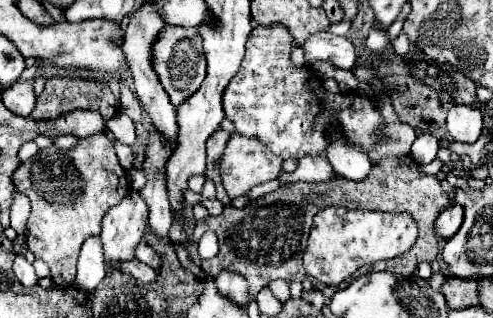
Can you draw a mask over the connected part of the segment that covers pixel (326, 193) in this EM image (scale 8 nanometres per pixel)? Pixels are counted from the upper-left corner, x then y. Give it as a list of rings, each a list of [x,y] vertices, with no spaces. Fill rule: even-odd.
[[[387,156],[379,162],[375,162],[371,166],[371,172],[365,180],[361,182],[349,182],[347,178],[335,174],[335,178],[331,182],[319,182],[319,184],[307,184],[307,182],[295,182],[295,184],[283,184],[279,190],[257,198],[253,202],[249,202],[243,210],[237,210],[233,206],[227,206],[219,216],[209,216],[201,222],[197,222],[197,228],[193,234],[197,234],[197,242],[201,238],[203,232],[213,230],[219,236],[219,254],[213,260],[203,260],[203,272],[209,276],[219,274],[221,270],[231,270],[241,274],[247,284],[253,288],[253,298],[259,294],[261,288],[267,286],[267,282],[271,280],[305,280],[307,274],[303,270],[301,258],[303,258],[303,248],[307,242],[307,232],[311,230],[313,224],[313,216],[317,214],[317,210],[325,208],[325,206],[343,206],[343,208],[361,208],[361,210],[381,210],[381,212],[411,212],[411,218],[417,222],[419,228],[419,236],[413,244],[411,250],[405,252],[405,256],[395,256],[393,260],[381,260],[379,262],[379,270],[387,270],[387,272],[395,272],[401,276],[409,276],[413,274],[415,266],[419,262],[431,262],[437,254],[439,254],[439,240],[435,244],[435,228],[433,222],[439,216],[441,210],[447,208],[449,204],[449,196],[443,192],[441,182],[435,176],[423,174],[417,166],[417,162],[413,160],[413,156]]]

